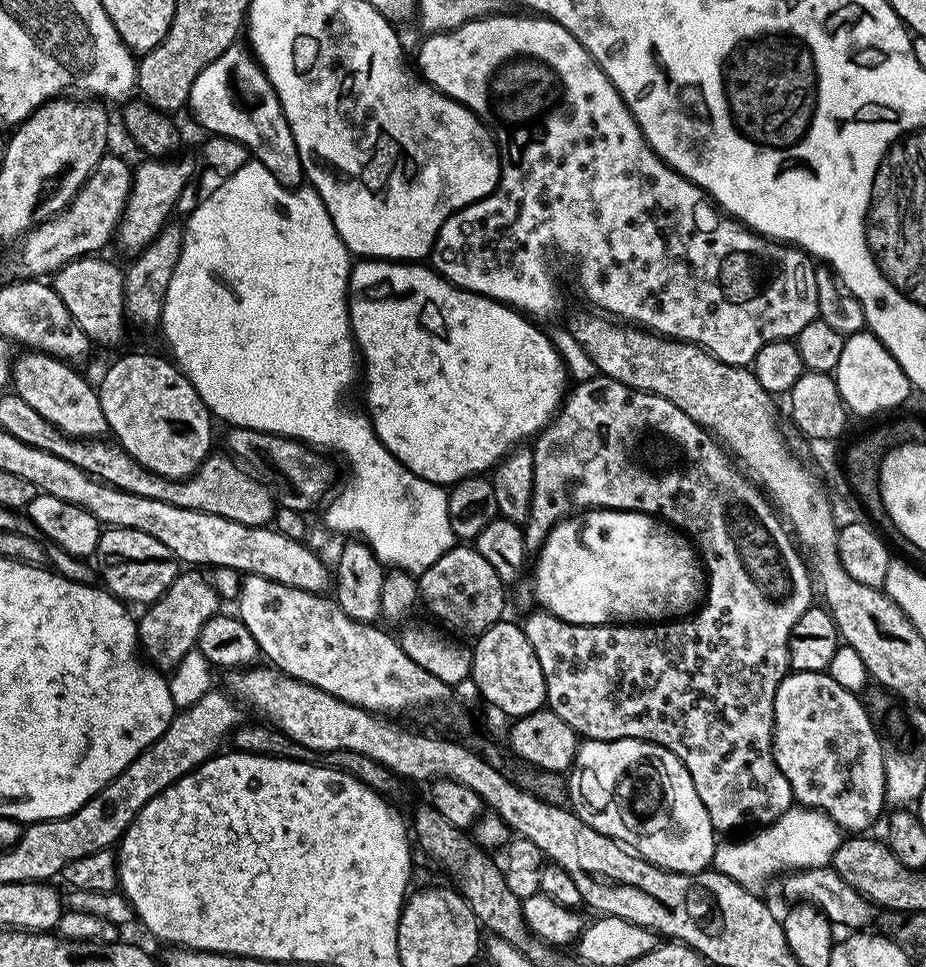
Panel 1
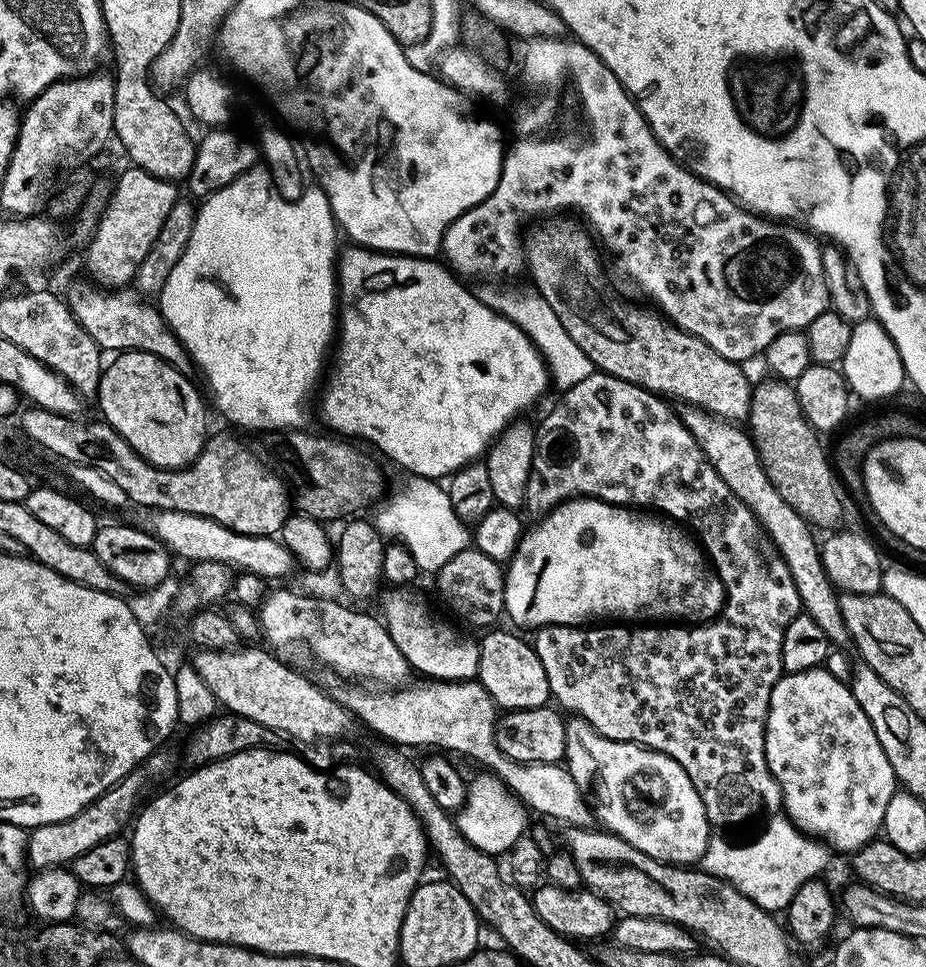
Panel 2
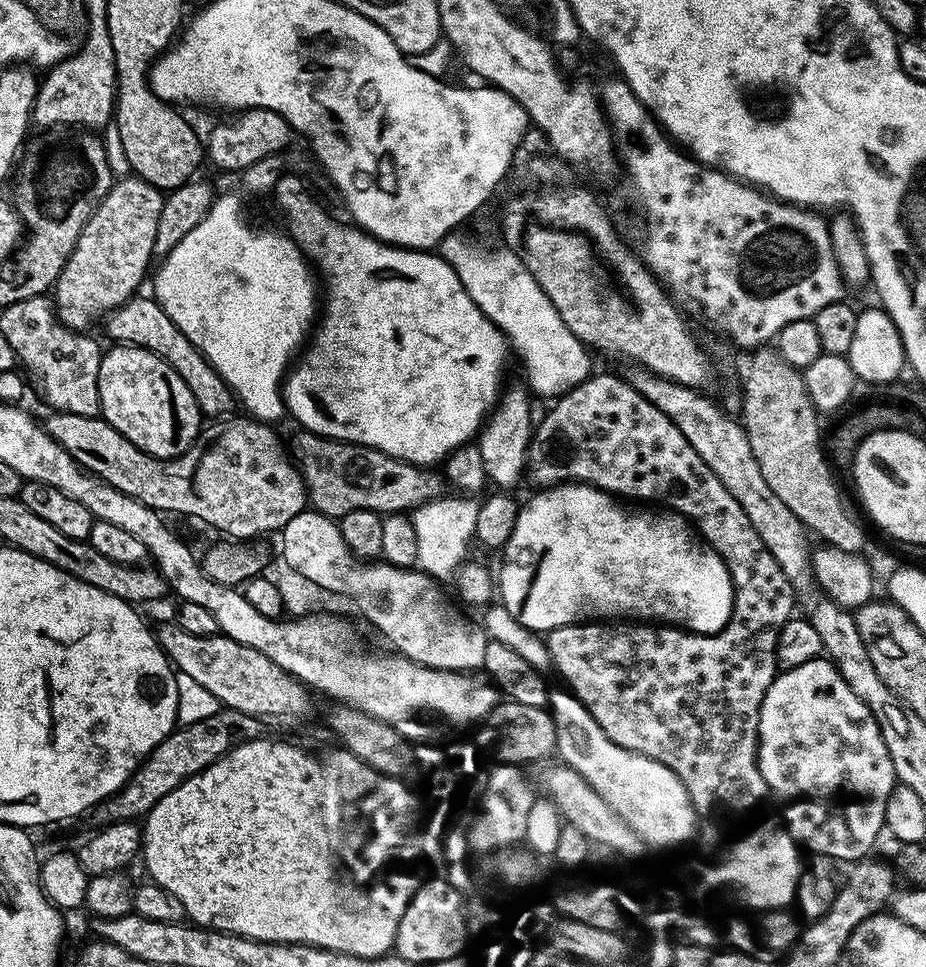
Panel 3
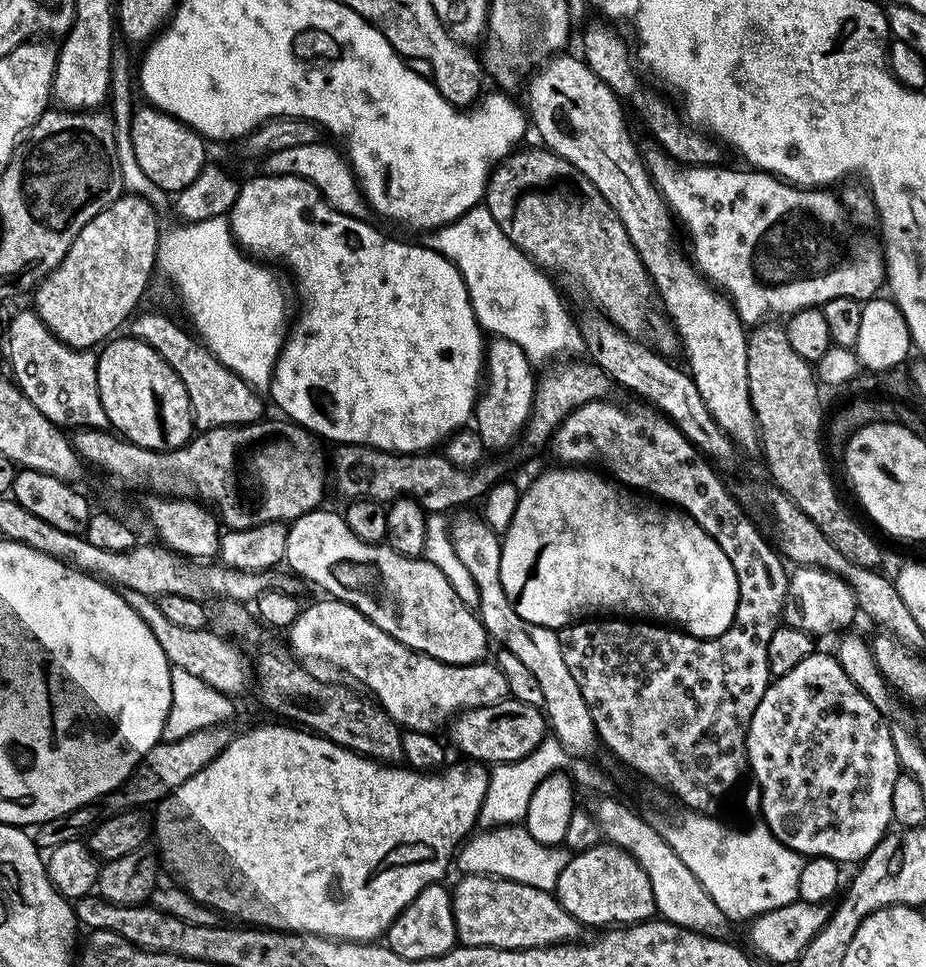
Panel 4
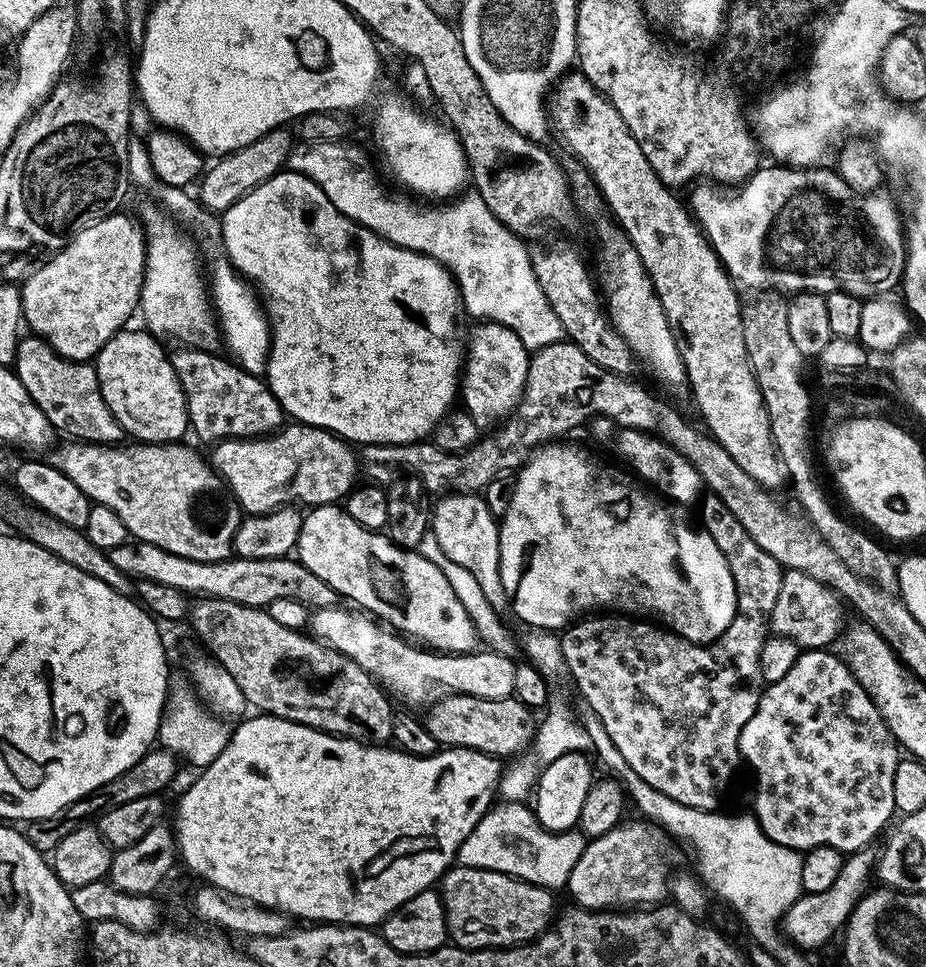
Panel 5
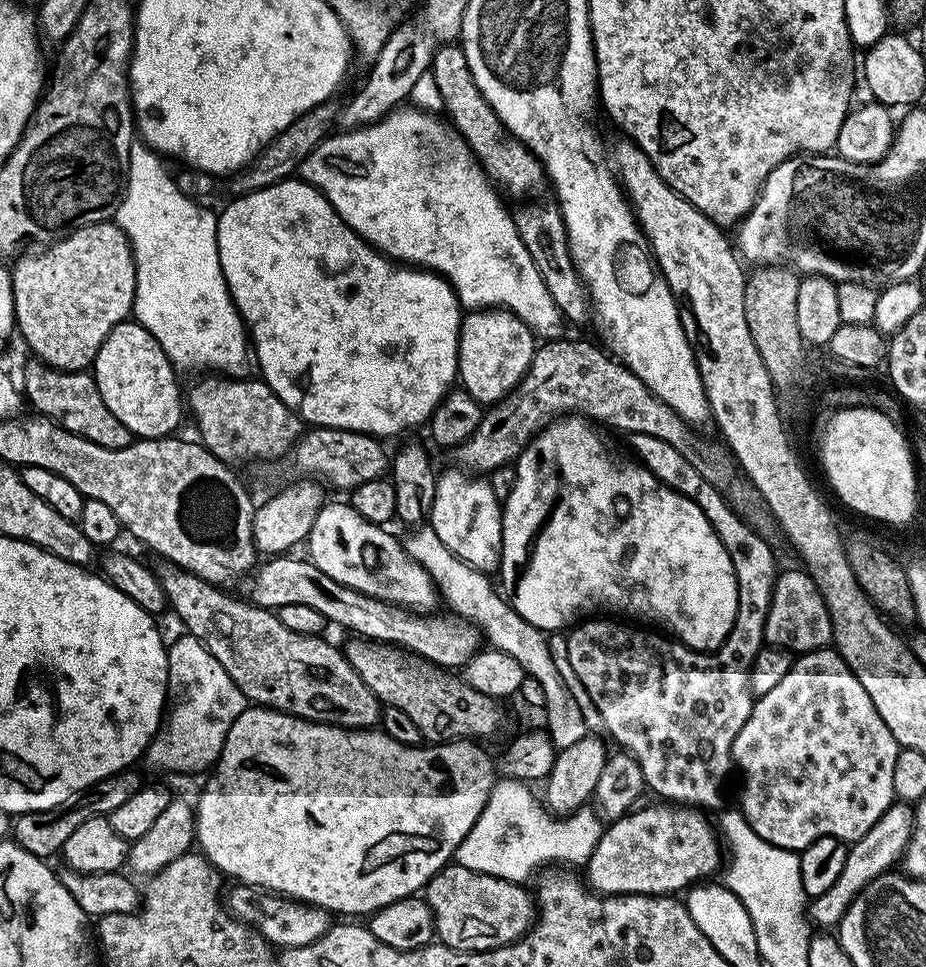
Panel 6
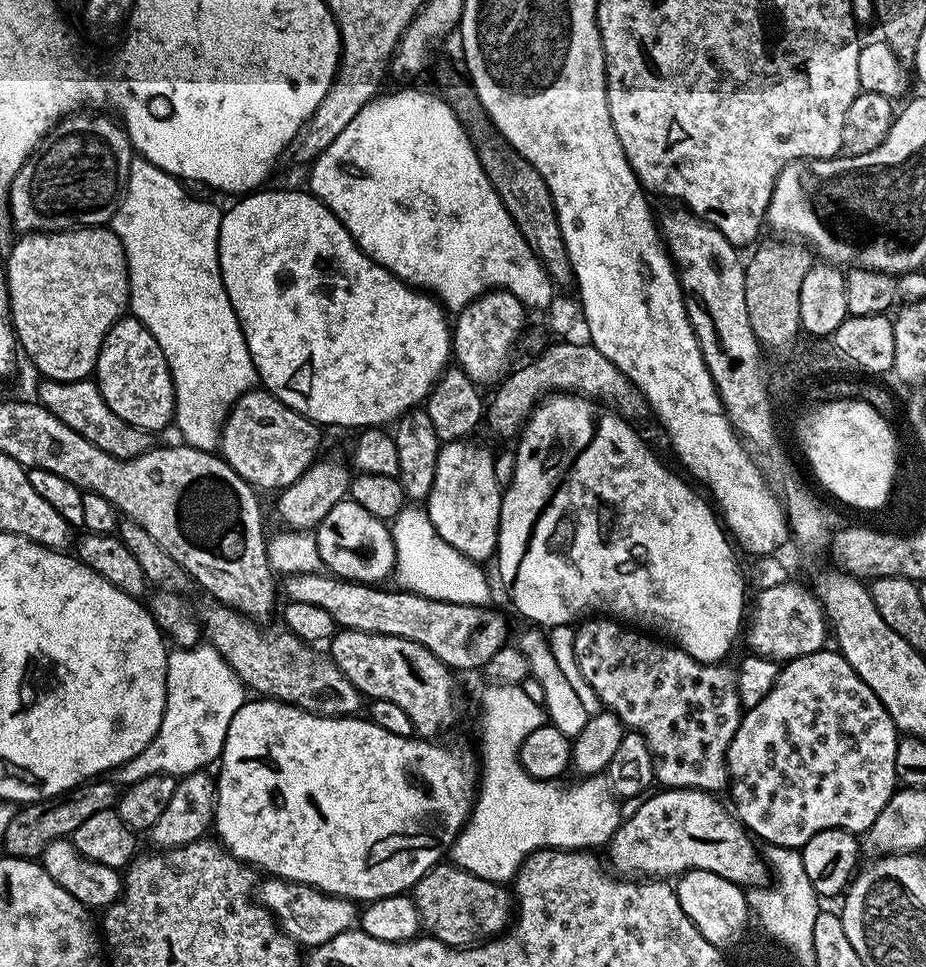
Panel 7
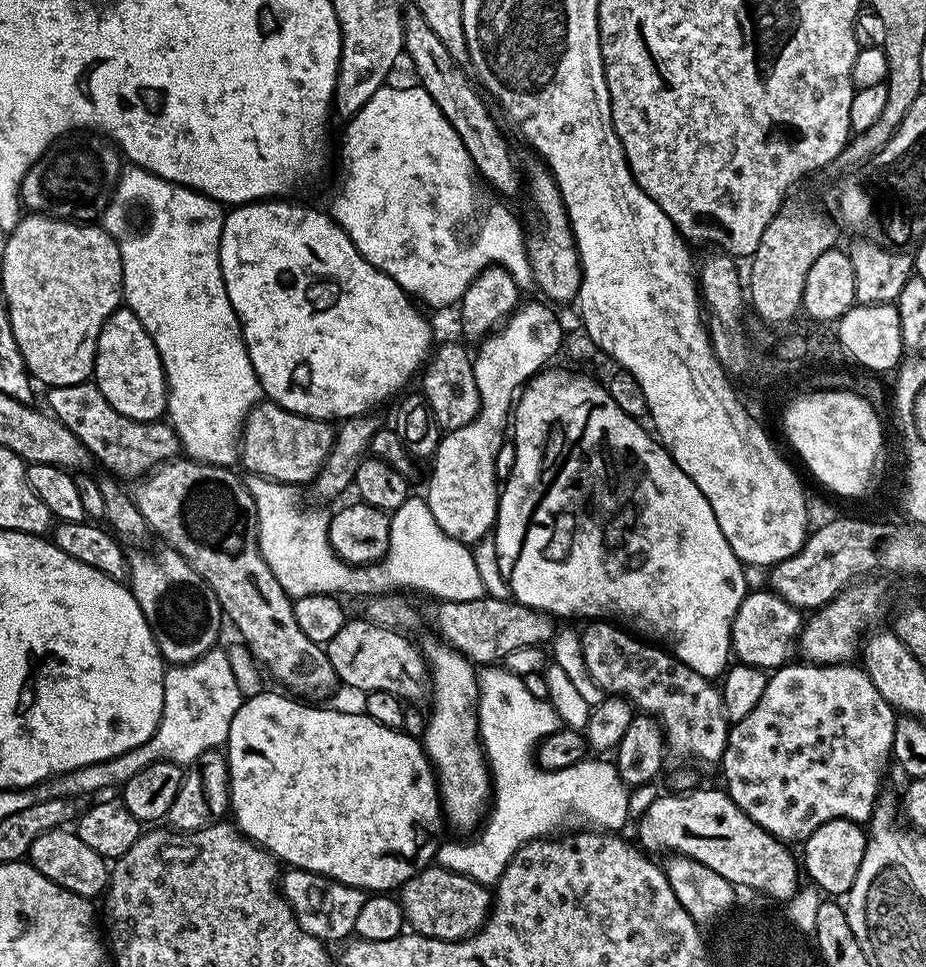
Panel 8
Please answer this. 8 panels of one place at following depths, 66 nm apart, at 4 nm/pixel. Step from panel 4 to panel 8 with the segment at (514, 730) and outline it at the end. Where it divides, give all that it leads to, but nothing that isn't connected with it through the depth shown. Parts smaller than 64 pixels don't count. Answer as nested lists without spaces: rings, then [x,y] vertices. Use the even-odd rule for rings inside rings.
[[[367,618],[345,619],[342,630],[338,630],[326,646],[337,681],[343,687],[345,684],[348,688],[357,688],[360,694],[386,690],[405,702],[425,698],[430,688],[430,673],[424,653],[404,636],[407,635],[403,631],[383,628]]]

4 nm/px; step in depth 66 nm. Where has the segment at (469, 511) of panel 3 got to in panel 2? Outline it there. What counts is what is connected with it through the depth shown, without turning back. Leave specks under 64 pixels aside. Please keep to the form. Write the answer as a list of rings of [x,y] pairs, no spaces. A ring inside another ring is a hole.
[[[412,476],[390,496],[375,509],[376,528],[381,536],[395,538],[408,548],[421,573],[436,573],[442,566],[446,566],[446,562],[450,562],[450,558],[454,558],[454,554],[469,547],[469,525],[460,520],[458,514],[454,514],[454,506],[447,491],[437,481]]]

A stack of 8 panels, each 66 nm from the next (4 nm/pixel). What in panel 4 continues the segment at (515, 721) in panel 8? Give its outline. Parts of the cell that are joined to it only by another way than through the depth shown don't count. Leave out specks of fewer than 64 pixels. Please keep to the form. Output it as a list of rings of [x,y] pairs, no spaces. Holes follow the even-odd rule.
[[[519,823],[502,824],[478,833],[478,836],[473,835],[459,849],[458,864],[460,860],[461,873],[470,876],[500,876],[504,880],[522,882],[526,886],[555,893],[558,874],[566,870],[566,862],[570,855],[567,847],[548,847],[538,842],[538,839]]]

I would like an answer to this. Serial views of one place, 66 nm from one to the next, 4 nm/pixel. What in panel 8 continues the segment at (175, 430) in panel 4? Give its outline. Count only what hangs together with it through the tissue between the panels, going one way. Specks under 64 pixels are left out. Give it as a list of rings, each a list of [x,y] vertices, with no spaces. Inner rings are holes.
[[[121,306],[106,318],[96,343],[96,363],[92,376],[98,390],[126,418],[135,420],[159,420],[168,407],[168,381],[164,379],[164,367],[158,350],[146,334],[142,322],[127,306]]]

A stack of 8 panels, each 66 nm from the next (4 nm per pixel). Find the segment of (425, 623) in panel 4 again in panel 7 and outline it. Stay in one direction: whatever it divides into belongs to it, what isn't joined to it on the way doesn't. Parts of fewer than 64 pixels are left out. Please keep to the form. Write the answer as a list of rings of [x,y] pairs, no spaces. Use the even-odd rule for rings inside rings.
[[[351,498],[340,500],[338,506],[334,506],[326,518],[322,518],[322,522],[314,529],[314,535],[318,542],[320,561],[331,575],[339,576],[342,580],[355,580],[357,584],[374,585],[379,585],[393,575],[394,564],[390,559],[393,555],[391,527],[385,521],[374,518],[374,514],[362,510],[362,506],[358,506],[358,502]]]

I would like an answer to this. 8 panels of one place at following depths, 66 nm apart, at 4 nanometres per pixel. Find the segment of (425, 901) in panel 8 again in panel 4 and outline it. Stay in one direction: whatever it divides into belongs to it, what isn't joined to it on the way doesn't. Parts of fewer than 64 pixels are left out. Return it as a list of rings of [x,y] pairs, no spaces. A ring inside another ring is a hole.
[[[500,876],[459,877],[456,888],[451,889],[452,909],[457,941],[465,948],[552,948],[555,944],[571,944],[579,941],[586,932],[585,925],[579,924],[566,909],[557,902],[555,895],[522,882],[504,880]]]

